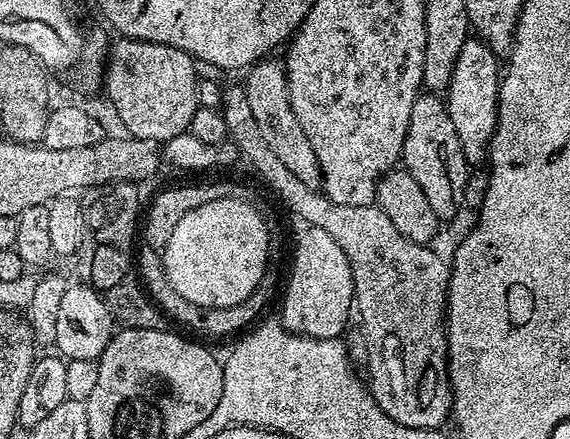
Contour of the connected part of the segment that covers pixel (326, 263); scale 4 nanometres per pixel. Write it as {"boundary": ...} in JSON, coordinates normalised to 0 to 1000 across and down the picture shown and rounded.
{"boundary":[[[539,513],[528,522],[516,554],[516,592],[509,599],[502,665],[495,672],[491,733],[519,763],[591,772],[609,752],[607,733],[618,727],[623,706],[618,613],[596,558],[568,522]]]}

